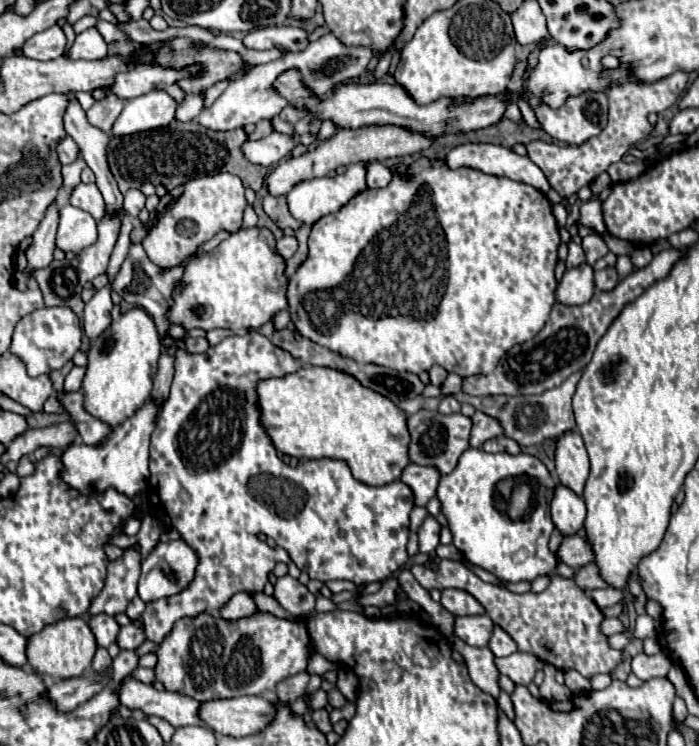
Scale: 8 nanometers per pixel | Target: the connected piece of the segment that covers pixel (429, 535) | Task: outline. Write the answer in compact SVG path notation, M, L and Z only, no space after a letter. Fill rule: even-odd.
M427 515L421 529L419 529L419 551L433 553L439 545L439 533L441 533L439 521L433 515Z

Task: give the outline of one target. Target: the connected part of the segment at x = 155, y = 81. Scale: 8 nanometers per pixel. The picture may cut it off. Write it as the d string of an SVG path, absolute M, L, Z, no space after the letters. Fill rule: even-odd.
M139 63L131 71L117 75L115 87L109 89L109 91L119 95L121 99L133 99L133 97L139 97L143 93L149 93L151 89L163 87L169 95L173 95L173 99L183 101L185 93L177 87L177 81L181 77L189 77L193 71L197 71L197 67L183 69L183 71L173 71L173 69L163 69L159 65Z

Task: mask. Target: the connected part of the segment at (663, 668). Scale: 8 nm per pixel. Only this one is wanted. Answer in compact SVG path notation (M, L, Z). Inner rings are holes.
M657 653L657 655L637 655L633 657L633 673L641 679L641 681L649 681L649 679L655 679L655 677L665 677L667 675L667 659L665 655Z

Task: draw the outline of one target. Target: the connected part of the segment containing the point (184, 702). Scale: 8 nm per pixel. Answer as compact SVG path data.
M125 679L121 685L121 705L129 709L141 709L147 715L157 715L169 721L175 729L183 725L203 725L197 719L199 703L187 695L157 691L153 685L145 685L135 679Z

